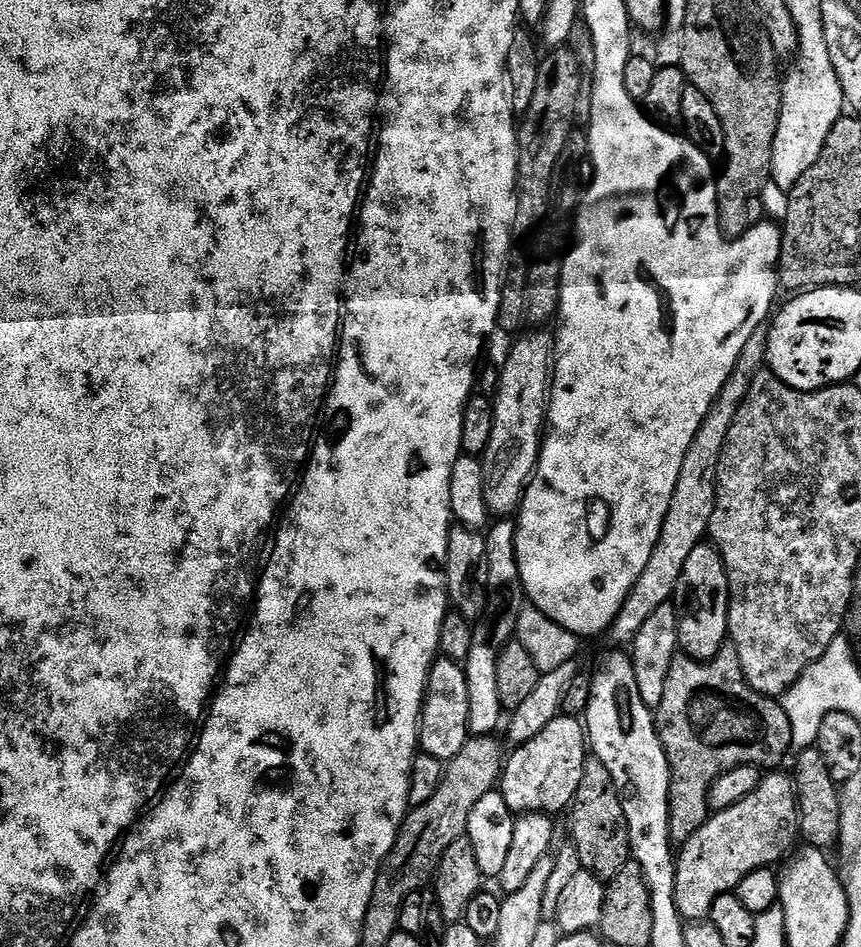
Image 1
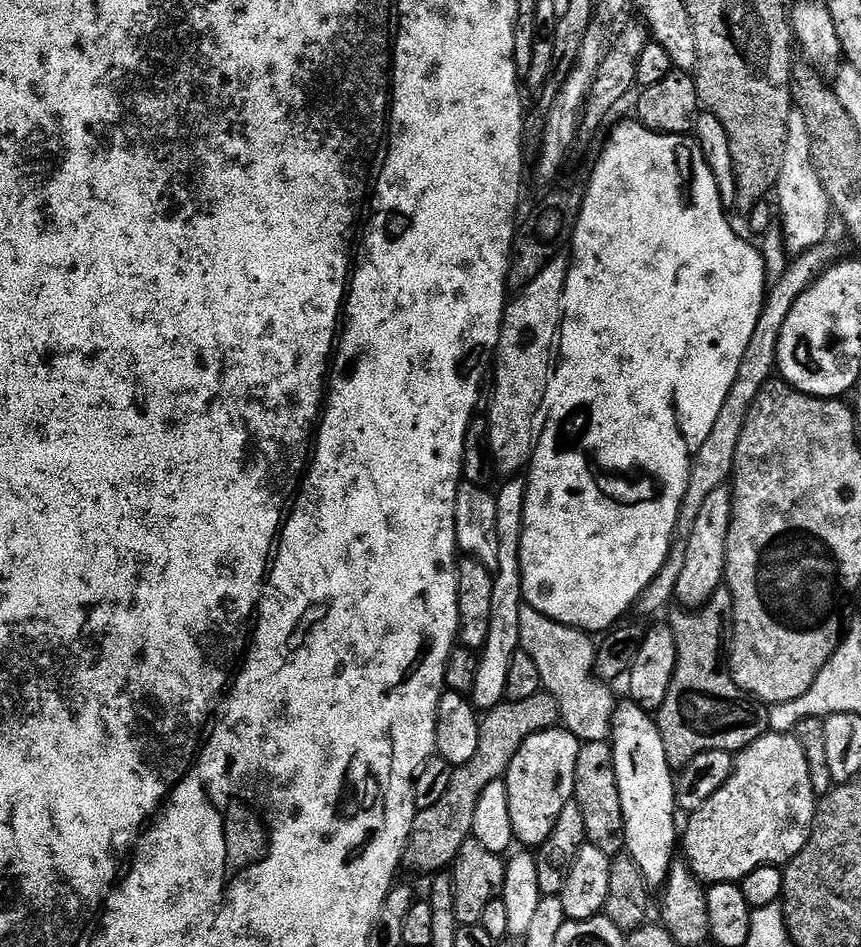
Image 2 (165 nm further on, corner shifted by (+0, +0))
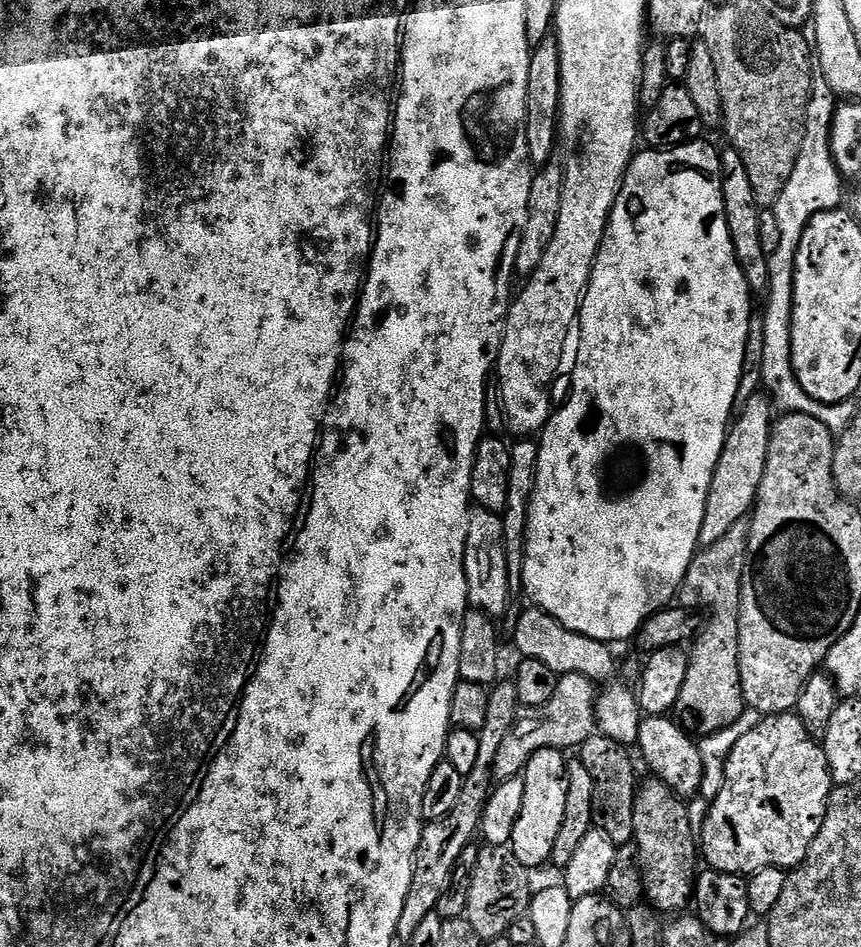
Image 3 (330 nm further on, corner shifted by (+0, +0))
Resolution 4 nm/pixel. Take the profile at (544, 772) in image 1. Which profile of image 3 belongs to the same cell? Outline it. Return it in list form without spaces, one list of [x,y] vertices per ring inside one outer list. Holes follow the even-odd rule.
[[[561,749],[538,750],[522,774],[525,782],[521,812],[513,828],[509,846],[519,862],[529,870],[536,870],[552,854],[560,840],[562,821],[566,812],[566,795],[569,789],[568,760]]]

